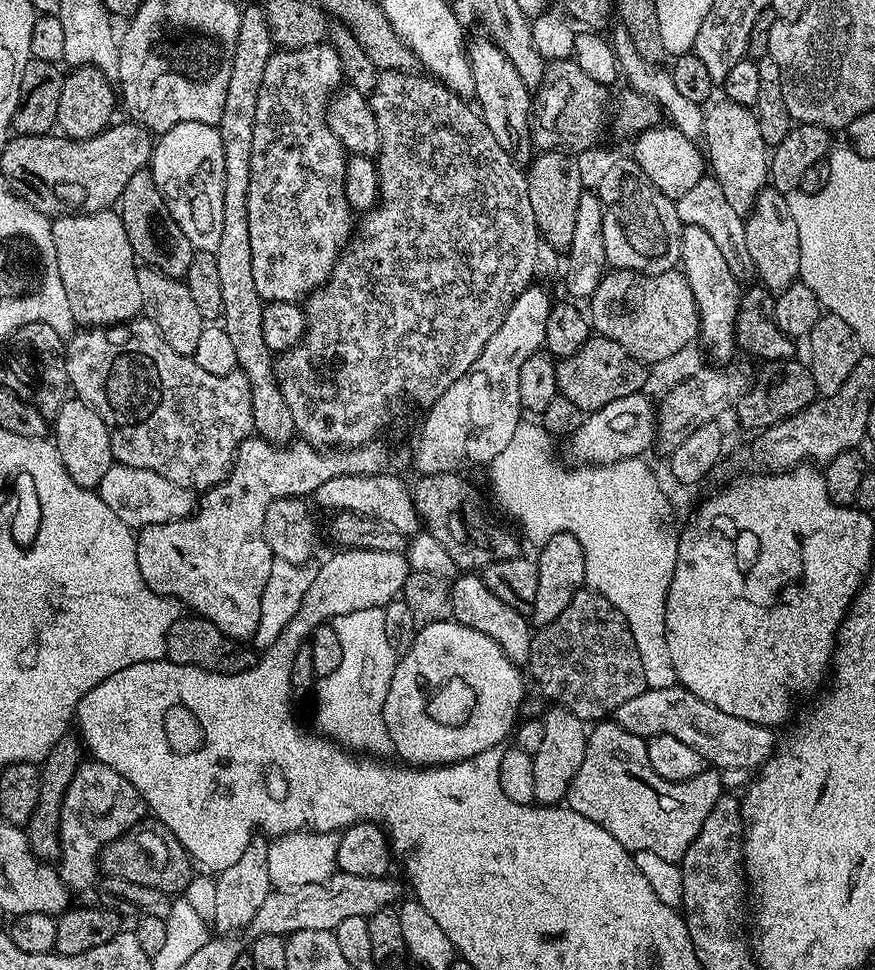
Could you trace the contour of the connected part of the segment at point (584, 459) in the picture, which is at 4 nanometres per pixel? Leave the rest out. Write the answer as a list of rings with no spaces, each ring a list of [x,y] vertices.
[[[638,391],[626,398],[618,398],[618,402],[610,402],[610,406],[602,406],[602,410],[587,413],[581,428],[570,437],[572,456],[576,459],[573,461],[599,466],[643,457],[656,438],[656,408],[644,395],[643,391]]]

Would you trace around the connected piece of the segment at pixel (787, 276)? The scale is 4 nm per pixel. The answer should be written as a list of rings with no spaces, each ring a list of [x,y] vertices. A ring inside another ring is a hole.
[[[765,186],[756,195],[756,205],[752,207],[745,219],[744,233],[746,234],[746,250],[756,267],[755,279],[769,293],[782,293],[797,282],[800,275],[798,226],[794,226],[794,214],[790,214],[785,193],[779,192],[774,187]]]

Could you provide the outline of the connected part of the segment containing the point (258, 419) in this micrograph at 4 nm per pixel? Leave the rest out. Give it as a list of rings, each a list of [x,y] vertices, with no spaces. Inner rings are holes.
[[[259,3],[245,7],[240,13],[238,42],[234,62],[230,66],[230,86],[226,86],[226,102],[218,125],[226,170],[222,192],[222,239],[218,241],[215,254],[224,303],[222,326],[226,334],[230,334],[239,371],[250,382],[255,435],[271,444],[283,446],[293,443],[298,433],[294,426],[294,414],[290,414],[290,406],[286,406],[286,398],[282,398],[282,390],[276,381],[273,353],[266,346],[266,338],[262,338],[265,301],[260,299],[258,286],[254,286],[250,222],[246,214],[246,194],[250,194],[250,154],[254,154],[254,114],[258,106],[258,90],[262,90],[262,74],[266,74],[266,62],[270,62],[273,51],[272,35],[263,7]]]

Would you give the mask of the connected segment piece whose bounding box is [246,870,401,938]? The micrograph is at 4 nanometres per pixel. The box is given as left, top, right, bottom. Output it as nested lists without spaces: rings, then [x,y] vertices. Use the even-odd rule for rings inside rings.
[[[333,872],[329,880],[300,884],[297,888],[280,888],[262,902],[261,909],[248,923],[249,937],[283,936],[302,930],[326,930],[331,932],[346,918],[362,918],[378,914],[378,910],[393,907],[401,899],[400,888],[392,878],[362,878],[362,874]]]

